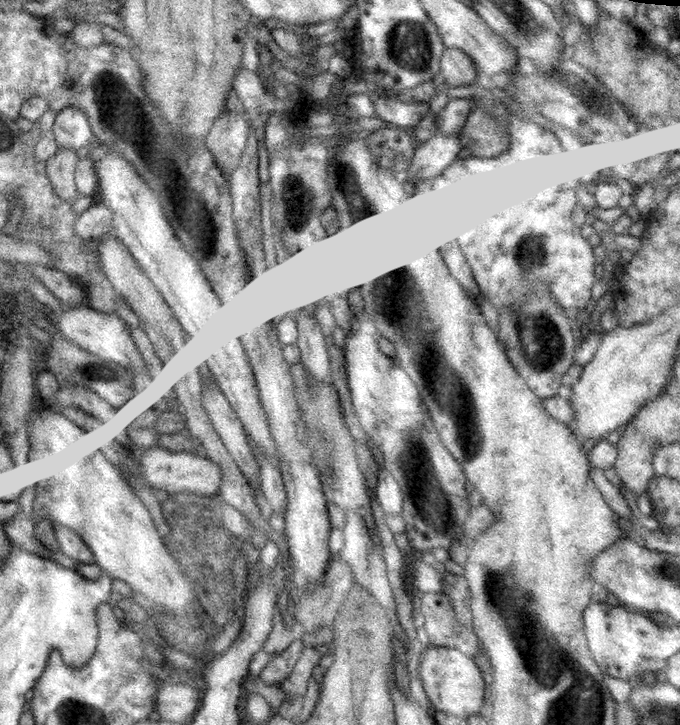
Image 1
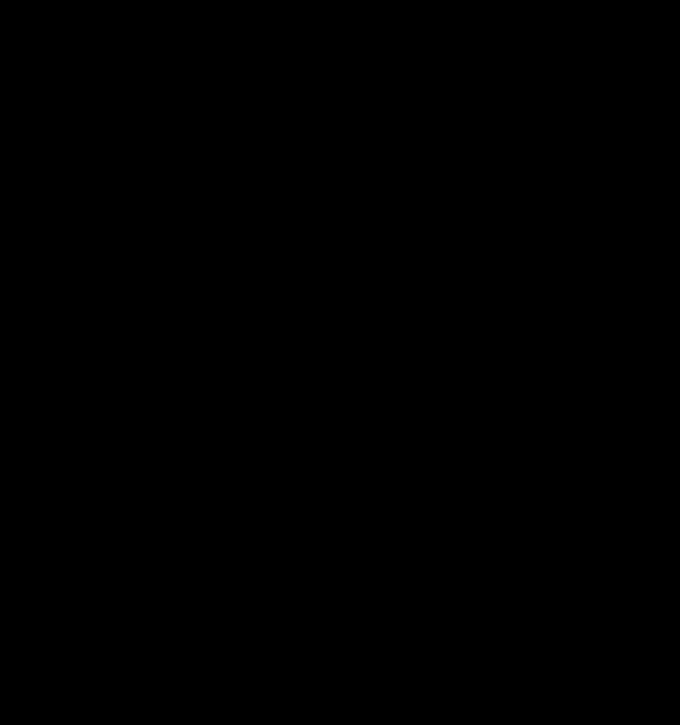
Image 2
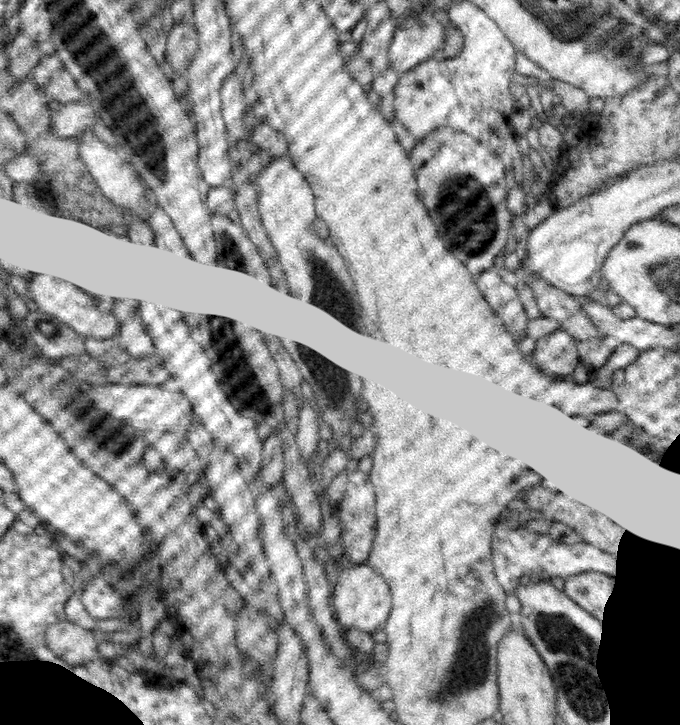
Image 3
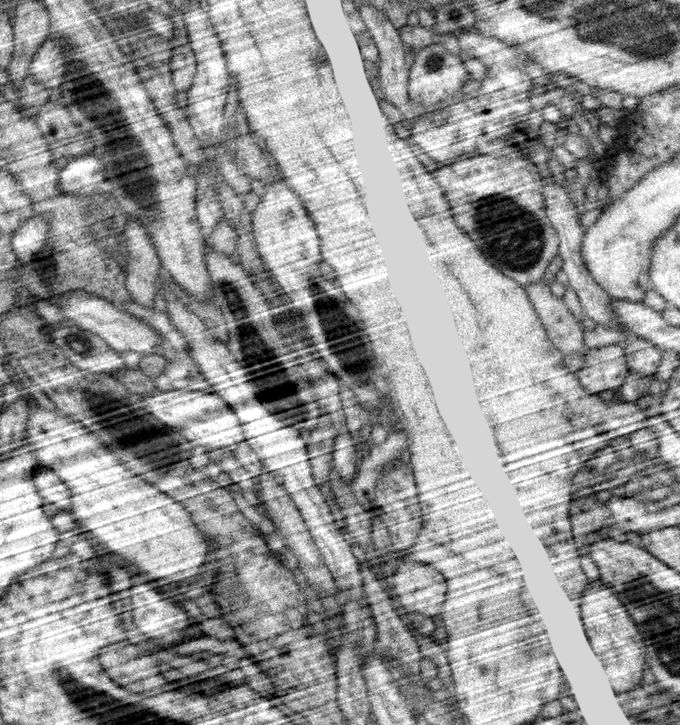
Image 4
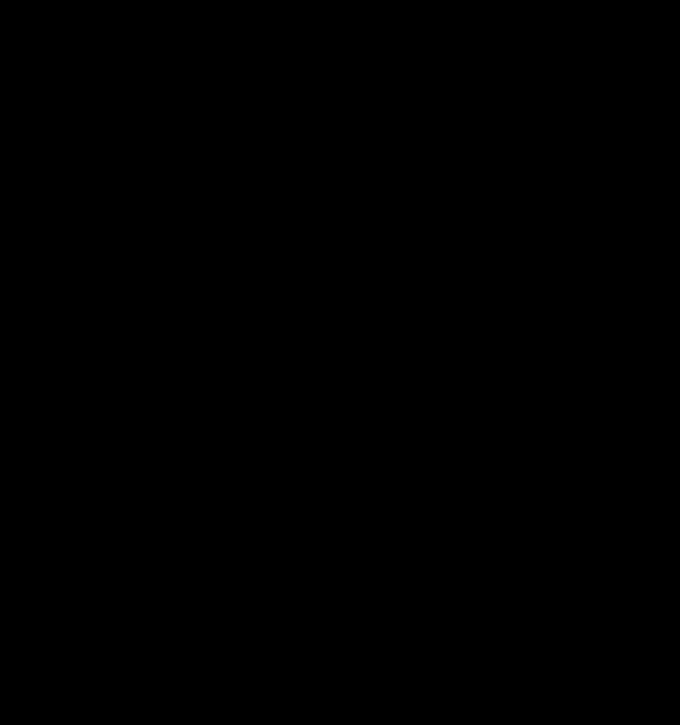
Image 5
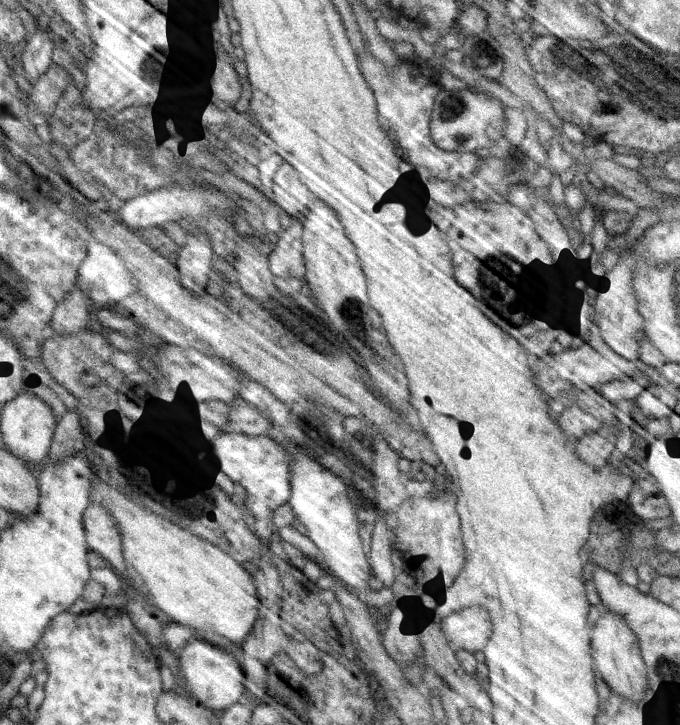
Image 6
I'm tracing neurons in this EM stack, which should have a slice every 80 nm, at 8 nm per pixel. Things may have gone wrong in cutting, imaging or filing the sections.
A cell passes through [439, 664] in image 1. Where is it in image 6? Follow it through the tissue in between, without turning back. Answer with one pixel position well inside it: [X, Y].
[468, 630]

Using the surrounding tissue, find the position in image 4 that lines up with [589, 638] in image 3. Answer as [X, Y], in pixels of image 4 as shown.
[674, 592]

